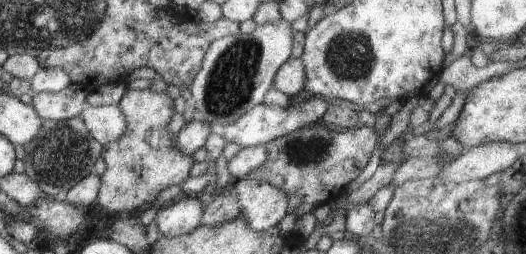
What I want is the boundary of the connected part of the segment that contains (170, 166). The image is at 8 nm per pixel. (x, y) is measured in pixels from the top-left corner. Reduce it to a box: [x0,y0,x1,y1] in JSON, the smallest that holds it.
[97,89,195,213]

